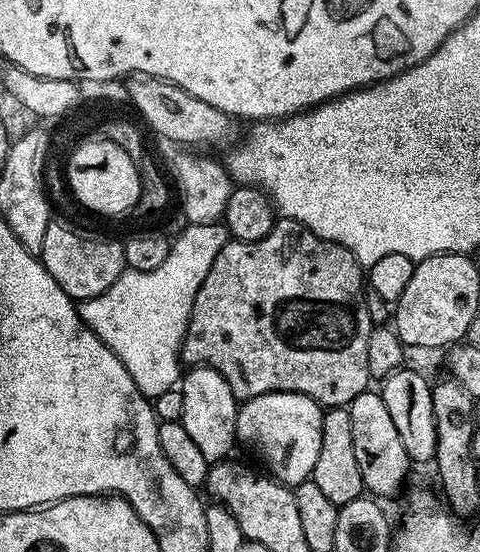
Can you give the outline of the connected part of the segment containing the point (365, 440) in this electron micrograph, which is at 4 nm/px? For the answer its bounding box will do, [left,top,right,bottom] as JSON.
[346,388,413,500]

